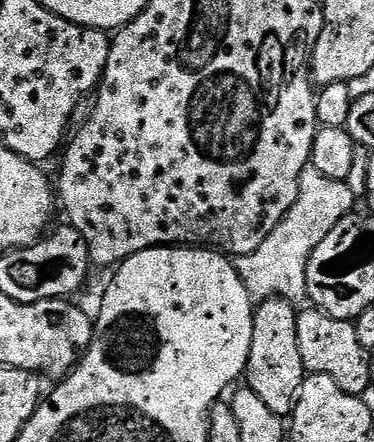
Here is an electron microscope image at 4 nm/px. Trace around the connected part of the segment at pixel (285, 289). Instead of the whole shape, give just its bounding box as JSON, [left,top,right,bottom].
[233,166,356,303]

